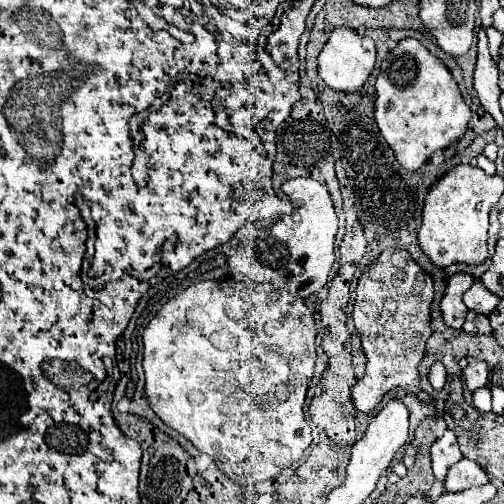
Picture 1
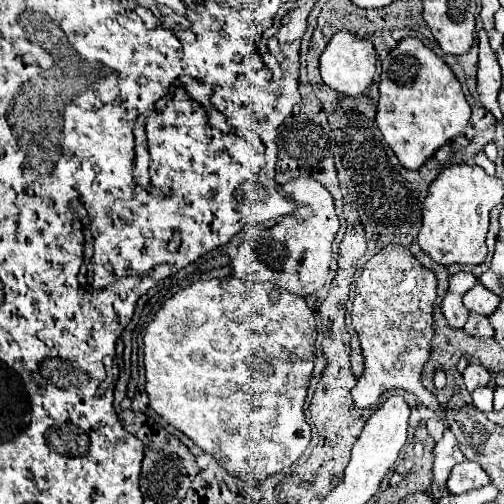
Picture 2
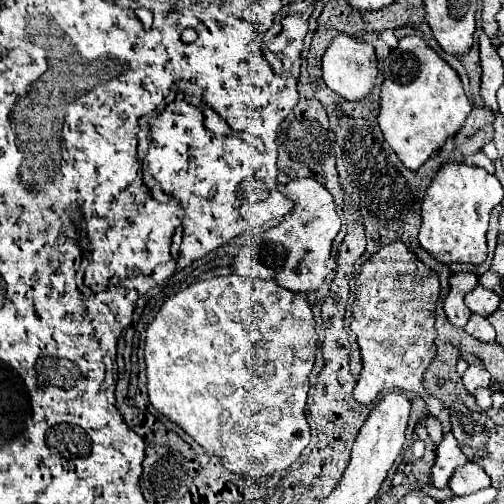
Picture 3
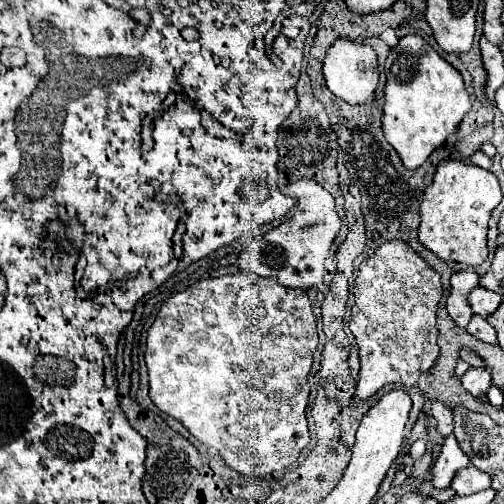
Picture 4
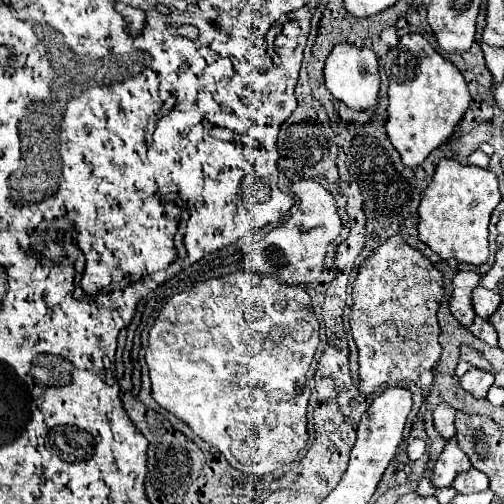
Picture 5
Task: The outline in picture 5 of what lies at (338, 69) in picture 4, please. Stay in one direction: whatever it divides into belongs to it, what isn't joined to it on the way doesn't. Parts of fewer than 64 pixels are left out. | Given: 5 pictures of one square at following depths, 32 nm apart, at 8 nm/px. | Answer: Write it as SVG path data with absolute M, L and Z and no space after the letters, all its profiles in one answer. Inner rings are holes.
M348 42L336 44L326 58L324 78L326 78L326 88L332 92L332 96L342 100L346 106L354 110L374 108L378 102L378 86L380 86L378 60L376 54L366 46L354 46Z

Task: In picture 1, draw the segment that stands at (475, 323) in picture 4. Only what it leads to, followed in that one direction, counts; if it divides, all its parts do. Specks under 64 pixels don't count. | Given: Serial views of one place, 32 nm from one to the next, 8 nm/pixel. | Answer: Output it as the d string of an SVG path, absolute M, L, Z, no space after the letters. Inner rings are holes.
M468 310L468 314L466 314L466 322L464 322L462 330L468 334L492 334L488 318L484 314L472 312L472 310Z

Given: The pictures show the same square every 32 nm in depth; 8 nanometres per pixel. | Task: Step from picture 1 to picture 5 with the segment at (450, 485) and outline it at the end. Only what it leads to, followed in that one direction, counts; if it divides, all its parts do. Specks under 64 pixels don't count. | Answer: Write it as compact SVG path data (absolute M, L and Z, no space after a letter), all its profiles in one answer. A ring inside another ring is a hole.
M470 468L468 472L460 472L460 476L456 476L456 480L452 482L458 494L472 494L472 492L486 490L488 484L490 484L488 476L476 468Z

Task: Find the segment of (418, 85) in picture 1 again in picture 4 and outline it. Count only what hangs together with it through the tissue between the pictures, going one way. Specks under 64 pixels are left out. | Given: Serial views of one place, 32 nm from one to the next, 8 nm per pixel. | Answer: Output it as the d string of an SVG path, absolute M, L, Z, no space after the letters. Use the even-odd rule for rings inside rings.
M404 36L386 58L382 130L406 168L422 166L440 148L470 110L470 96L462 76L420 36Z

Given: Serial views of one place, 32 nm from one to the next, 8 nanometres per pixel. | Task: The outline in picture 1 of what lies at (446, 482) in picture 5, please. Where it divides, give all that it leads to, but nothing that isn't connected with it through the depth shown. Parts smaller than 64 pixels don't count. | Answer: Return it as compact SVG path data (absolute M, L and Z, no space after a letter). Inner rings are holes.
M444 430L444 434L432 444L430 450L430 458L432 458L432 468L434 468L434 476L438 482L444 482L446 472L450 470L452 464L456 464L462 454L458 450L458 442L452 430Z

